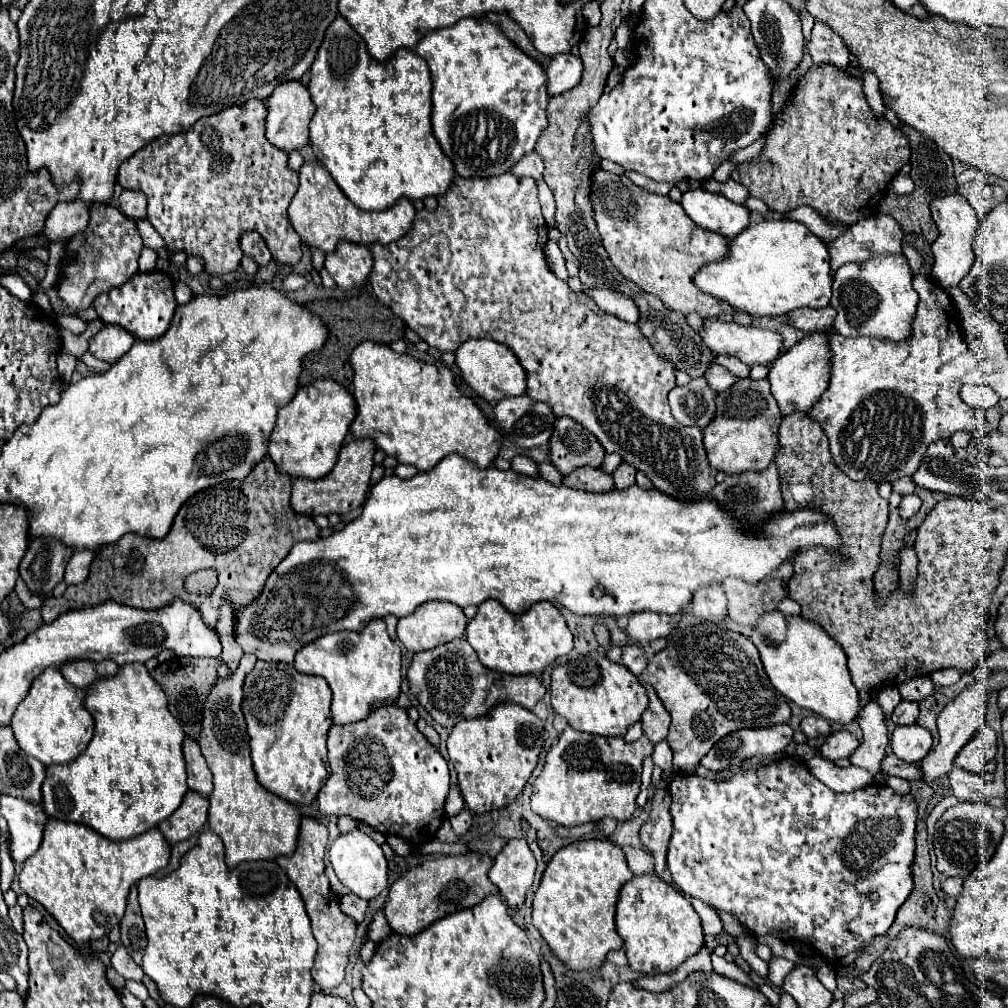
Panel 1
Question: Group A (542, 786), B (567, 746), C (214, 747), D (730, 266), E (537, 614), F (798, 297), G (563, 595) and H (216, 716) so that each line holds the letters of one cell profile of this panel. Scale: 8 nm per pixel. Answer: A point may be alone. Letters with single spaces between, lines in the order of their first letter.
A B
C H
D F
E
G

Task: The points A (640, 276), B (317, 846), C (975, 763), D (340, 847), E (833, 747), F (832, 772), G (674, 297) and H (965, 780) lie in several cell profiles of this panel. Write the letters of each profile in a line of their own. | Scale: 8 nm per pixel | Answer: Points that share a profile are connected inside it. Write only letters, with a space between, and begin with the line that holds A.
A G
B
C
D
E
F
H

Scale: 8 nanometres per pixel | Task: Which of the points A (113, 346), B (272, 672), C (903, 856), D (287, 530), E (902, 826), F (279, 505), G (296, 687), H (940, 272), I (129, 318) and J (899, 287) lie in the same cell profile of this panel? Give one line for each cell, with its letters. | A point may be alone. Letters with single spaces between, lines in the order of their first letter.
A
B G
C E
D F
H
I
J

